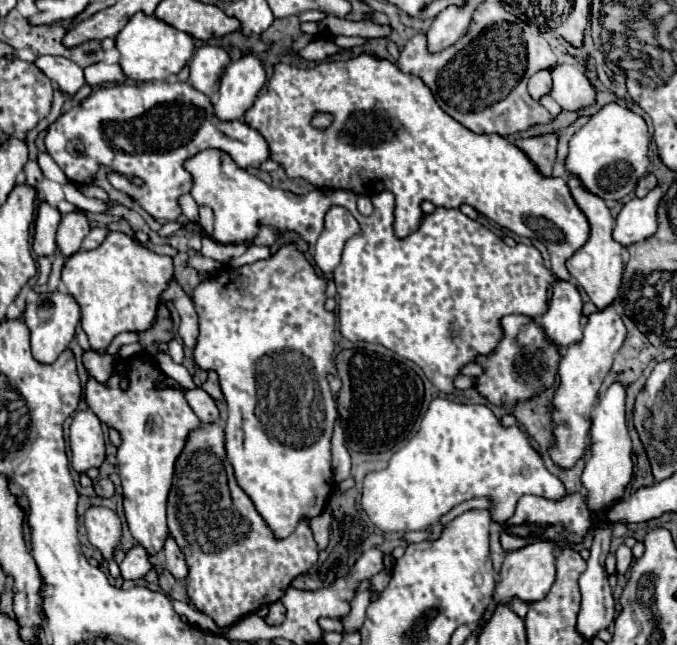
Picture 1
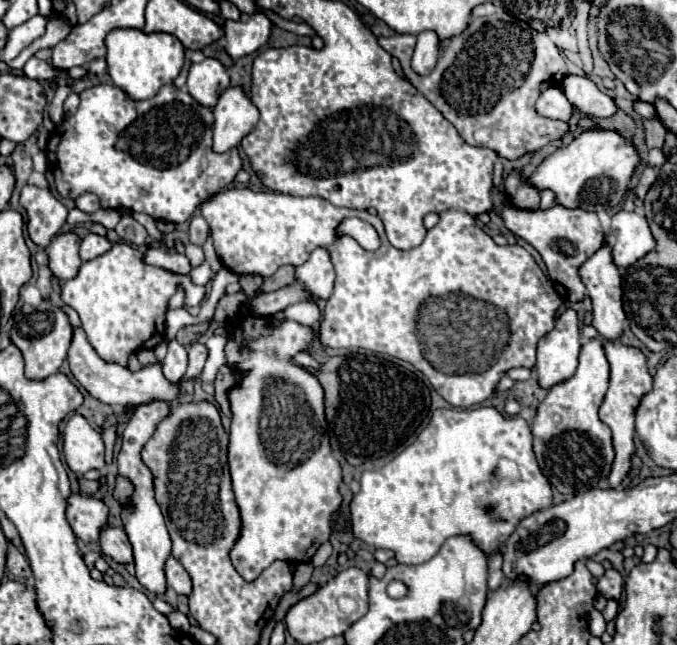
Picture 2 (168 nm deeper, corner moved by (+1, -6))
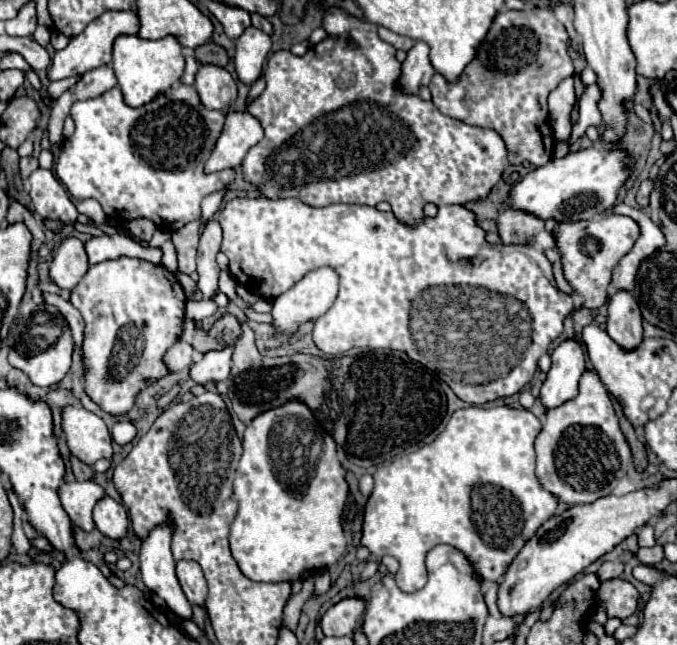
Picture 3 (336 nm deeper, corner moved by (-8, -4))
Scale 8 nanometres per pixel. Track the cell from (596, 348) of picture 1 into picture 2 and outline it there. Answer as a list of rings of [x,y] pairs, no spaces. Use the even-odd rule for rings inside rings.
[[[593,338],[581,348],[579,366],[575,374],[549,390],[545,400],[537,406],[531,426],[533,452],[537,464],[549,484],[561,494],[579,494],[591,488],[607,488],[609,474],[615,460],[611,444],[611,430],[599,420],[599,406],[605,398],[609,382],[609,362],[601,350],[603,340]]]

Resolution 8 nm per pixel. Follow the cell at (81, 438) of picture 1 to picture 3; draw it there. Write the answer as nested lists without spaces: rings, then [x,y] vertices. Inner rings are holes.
[[[66,406],[62,412],[66,444],[78,460],[94,466],[100,458],[112,460],[112,436],[102,418],[82,406]]]

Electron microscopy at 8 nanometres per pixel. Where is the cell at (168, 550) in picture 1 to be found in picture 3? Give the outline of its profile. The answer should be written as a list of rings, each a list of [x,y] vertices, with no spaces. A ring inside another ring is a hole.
[[[180,560],[176,564],[176,576],[180,580],[180,586],[182,586],[186,598],[192,604],[200,604],[202,606],[204,600],[206,600],[206,594],[208,594],[206,580],[202,576],[202,568],[192,560]]]

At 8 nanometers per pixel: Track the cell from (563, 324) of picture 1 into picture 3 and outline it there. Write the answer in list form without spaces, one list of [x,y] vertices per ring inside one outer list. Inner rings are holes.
[[[566,338],[552,350],[552,368],[540,390],[546,408],[556,408],[578,394],[578,380],[586,368],[586,352],[574,338]]]

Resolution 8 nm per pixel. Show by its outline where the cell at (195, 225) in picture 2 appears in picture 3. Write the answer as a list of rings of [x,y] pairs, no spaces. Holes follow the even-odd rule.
[[[208,220],[202,234],[200,234],[200,246],[198,246],[198,288],[202,290],[204,298],[210,300],[218,292],[218,266],[216,266],[216,254],[220,252],[222,242],[222,228],[216,220]]]

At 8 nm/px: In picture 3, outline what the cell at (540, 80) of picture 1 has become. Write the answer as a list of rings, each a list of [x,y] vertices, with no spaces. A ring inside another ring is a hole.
[[[566,78],[554,88],[548,96],[548,112],[550,112],[550,126],[556,140],[566,140],[572,132],[570,112],[574,110],[576,94],[572,78]]]

